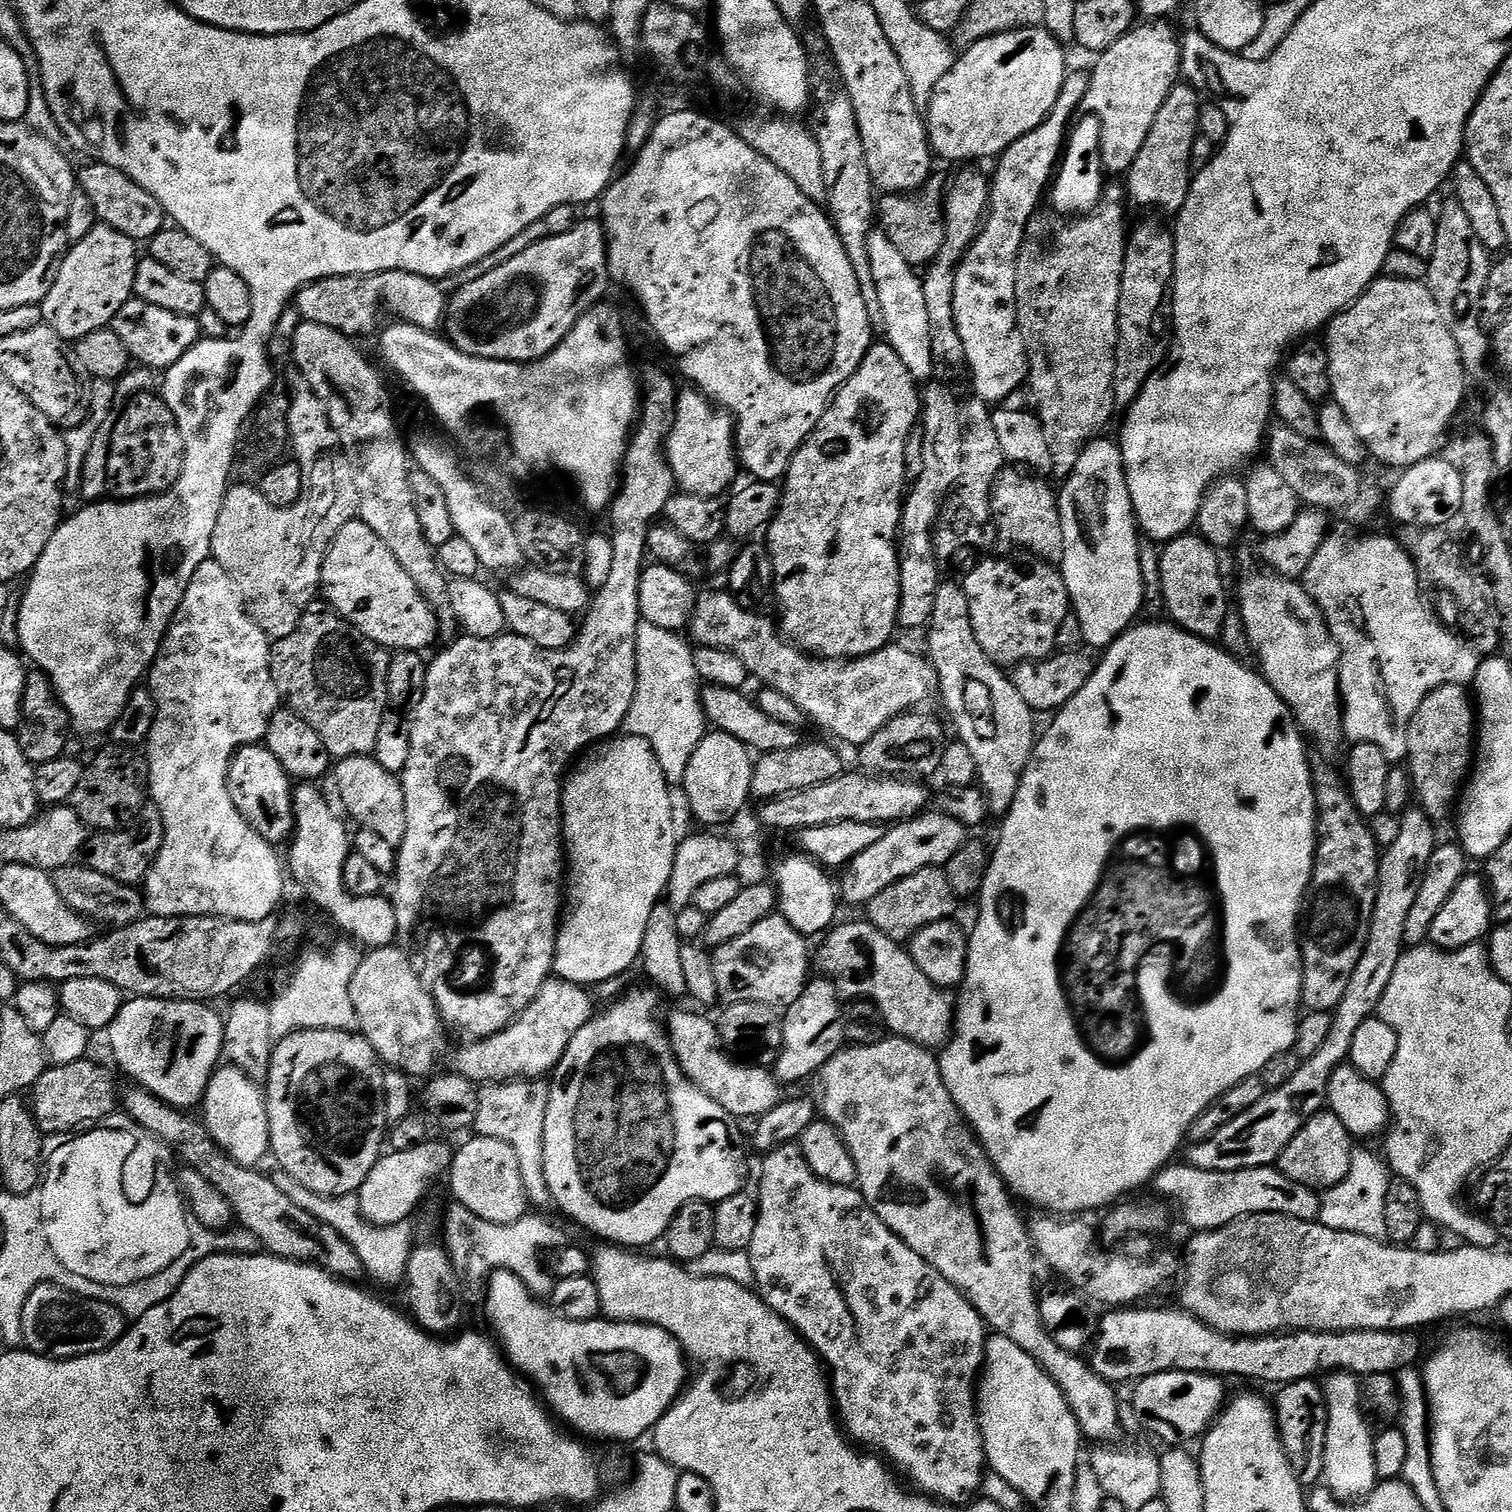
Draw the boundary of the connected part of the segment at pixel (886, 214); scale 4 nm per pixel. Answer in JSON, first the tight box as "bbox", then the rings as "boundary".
{"bbox":[878,174,946,270],"boundary":[[[933,174],[924,183],[923,189],[915,194],[884,194],[878,200],[878,224],[885,234],[894,242],[898,254],[906,258],[911,268],[923,270],[938,258],[944,245],[944,198],[946,180],[940,174]]]}

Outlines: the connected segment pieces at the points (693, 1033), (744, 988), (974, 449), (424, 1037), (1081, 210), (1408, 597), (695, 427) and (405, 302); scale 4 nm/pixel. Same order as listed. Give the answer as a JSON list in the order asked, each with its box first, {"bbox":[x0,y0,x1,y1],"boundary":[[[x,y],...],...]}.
[{"bbox":[666,1012,782,1118],"boundary":[[[672,1012],[666,1019],[666,1035],[686,1078],[690,1078],[694,1086],[714,1098],[714,1102],[718,1102],[718,1106],[722,1106],[722,1110],[726,1110],[734,1118],[762,1117],[781,1102],[782,1088],[775,1075],[764,1066],[735,1064],[724,1053],[727,1051],[720,1042],[720,1031],[711,1019],[708,1021],[696,1012]]]},{"bbox":[712,914,810,1006],"boundary":[[[773,914],[762,918],[752,929],[746,930],[738,938],[726,942],[721,948],[712,952],[714,962],[714,978],[718,978],[718,994],[725,1005],[737,1004],[738,1002],[766,1002],[777,1006],[787,1006],[798,1002],[798,998],[808,985],[810,973],[810,948],[809,941],[801,932],[796,932],[790,922],[779,914]]]},{"bbox":[934,398,1006,562],"boundary":[[[979,398],[967,401],[964,419],[969,433],[976,432],[976,437],[968,440],[968,457],[964,463],[964,473],[956,486],[955,492],[944,502],[940,510],[940,522],[934,529],[936,541],[936,559],[941,562],[952,560],[972,540],[972,524],[992,524],[992,492],[1001,472],[1005,471],[1006,461],[1002,454],[1002,445],[994,431],[992,412],[989,405]]]},{"bbox":[350,947,448,1078],"boundary":[[[403,947],[374,948],[361,959],[358,971],[350,982],[350,1002],[354,1002],[360,1035],[368,1039],[370,1046],[374,1046],[377,1056],[389,1069],[405,1072],[410,1078],[427,1077],[437,1071],[436,1063],[448,1048],[448,1036],[444,1033],[446,1025],[440,1019],[429,985],[422,979]]]},{"bbox":[1050,113,1106,218],"boundary":[[[1087,113],[1075,121],[1067,137],[1061,164],[1050,188],[1050,200],[1052,196],[1052,204],[1062,216],[1074,218],[1088,213],[1097,205],[1105,186],[1106,173],[1101,160],[1101,120]]]},{"bbox":[1302,534,1481,766],"boundary":[[[1336,534],[1329,535],[1328,539],[1322,542],[1322,546],[1318,546],[1318,554],[1314,554],[1310,566],[1304,571],[1302,583],[1304,589],[1310,594],[1310,598],[1320,607],[1324,621],[1328,623],[1330,634],[1334,638],[1334,642],[1340,647],[1340,698],[1345,737],[1352,744],[1378,746],[1378,750],[1382,750],[1382,754],[1386,754],[1386,758],[1393,766],[1403,765],[1408,759],[1408,727],[1410,726],[1410,718],[1414,718],[1414,710],[1418,710],[1418,706],[1422,706],[1425,698],[1442,686],[1447,684],[1471,685],[1475,681],[1476,671],[1480,668],[1481,657],[1469,644],[1463,643],[1461,637],[1448,631],[1439,619],[1434,618],[1420,591],[1414,562],[1399,539],[1392,537],[1391,540],[1388,536],[1376,536],[1373,540],[1352,540],[1349,544],[1344,544],[1342,537],[1336,536]]]},{"bbox":[666,391,738,497],"boundary":[[[681,391],[676,402],[676,421],[672,423],[666,445],[668,464],[676,475],[679,491],[723,497],[733,487],[736,468],[738,472],[734,421],[727,412],[714,406],[703,392],[688,391],[692,392]]]},{"bbox":[294,270,448,338],"boundary":[[[390,270],[374,274],[346,274],[315,280],[297,294],[294,308],[300,311],[299,319],[318,322],[318,326],[330,326],[353,338],[379,333],[380,319],[384,315],[397,321],[413,324],[427,332],[436,332],[445,323],[448,310],[446,292],[428,276],[410,274],[406,270]]]}]

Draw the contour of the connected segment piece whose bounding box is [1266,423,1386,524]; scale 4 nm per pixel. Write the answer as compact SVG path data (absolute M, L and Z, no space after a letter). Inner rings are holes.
M1282 423L1266 437L1266 456L1279 475L1300 498L1301 505L1328 514L1341 512L1352 524L1368 524L1386 504L1386 496L1376 484L1367 484L1359 467L1347 465L1320 440L1311 440ZM1268 452L1268 456L1267 456Z

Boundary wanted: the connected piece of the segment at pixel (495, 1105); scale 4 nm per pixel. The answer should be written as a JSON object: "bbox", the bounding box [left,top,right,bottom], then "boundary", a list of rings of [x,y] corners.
{"bbox":[474,1079,553,1209],"boundary":[[[543,1079],[510,1080],[499,1084],[486,1084],[478,1094],[478,1118],[474,1125],[477,1136],[498,1138],[511,1146],[518,1158],[518,1170],[522,1174],[522,1186],[533,1209],[553,1203],[550,1186],[544,1169],[544,1131],[548,1109],[549,1085]]]}

